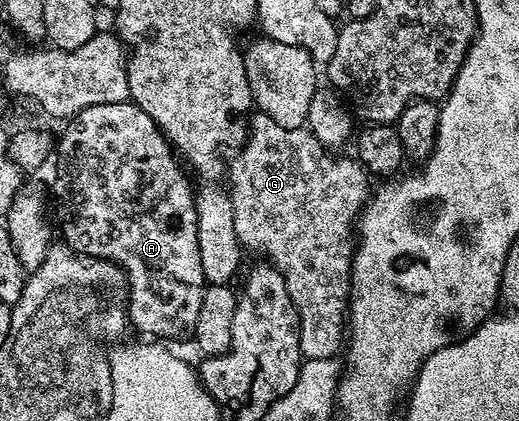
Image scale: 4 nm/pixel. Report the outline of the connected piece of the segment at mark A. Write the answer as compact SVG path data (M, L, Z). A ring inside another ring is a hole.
M132 100L123 103L99 103L99 107L87 107L79 111L68 122L65 134L59 137L59 157L61 153L61 174L57 177L57 197L61 200L61 233L64 244L70 245L77 253L87 257L98 257L104 261L113 261L125 273L129 286L127 302L127 317L137 329L142 329L145 335L161 335L165 325L173 321L173 317L189 317L195 319L199 315L199 303L203 303L206 280L203 275L203 263L199 263L199 235L197 234L197 198L195 185L189 182L190 174L181 170L182 162L169 143L169 138L138 105Z

